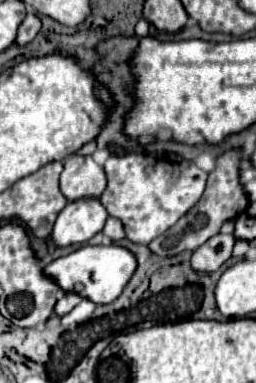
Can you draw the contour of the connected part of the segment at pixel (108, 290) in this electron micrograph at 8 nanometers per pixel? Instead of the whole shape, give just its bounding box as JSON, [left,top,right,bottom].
[44,243,136,305]

